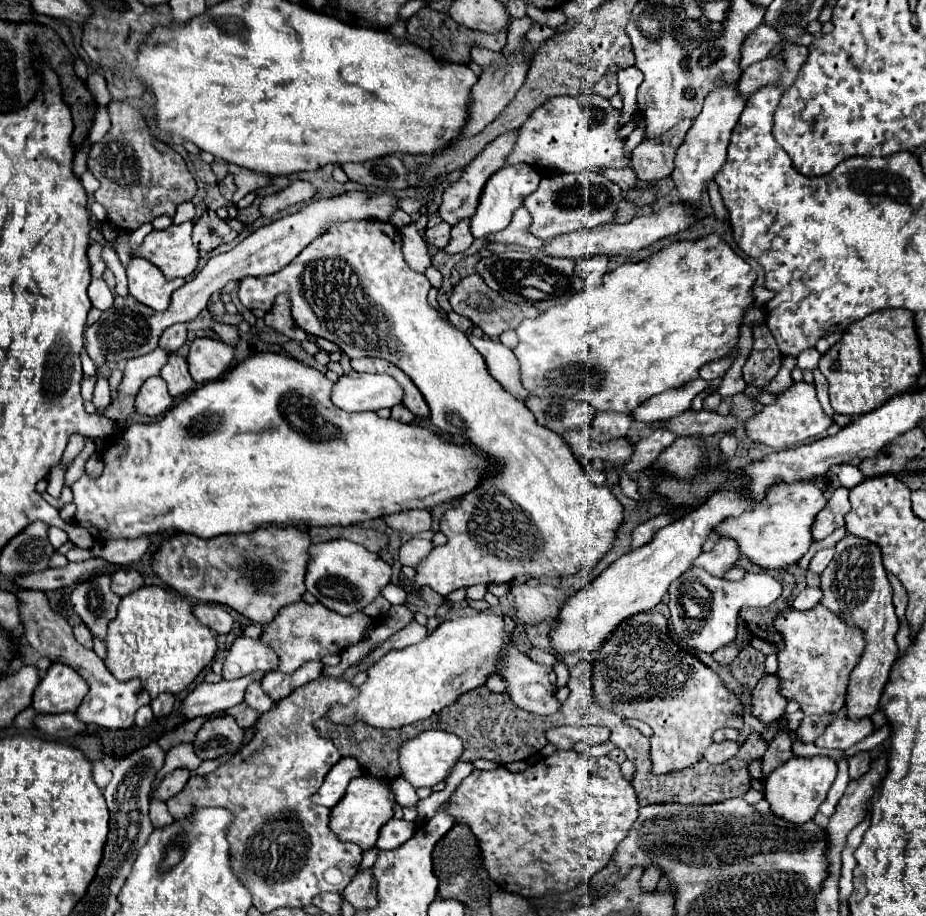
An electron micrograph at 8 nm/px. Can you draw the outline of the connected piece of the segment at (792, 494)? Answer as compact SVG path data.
M776 483L768 499L754 505L740 517L730 517L716 527L718 535L738 541L740 551L762 569L786 569L794 565L812 545L812 523L820 509L826 507L822 491L814 483Z

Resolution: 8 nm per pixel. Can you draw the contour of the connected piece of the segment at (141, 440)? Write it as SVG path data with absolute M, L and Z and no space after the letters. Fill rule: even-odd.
M260 353L244 359L238 363L224 379L204 383L194 393L188 393L178 405L174 405L160 421L154 423L132 423L126 427L126 431L118 439L110 439L104 453L104 471L100 477L92 479L88 473L84 473L74 485L74 505L76 515L74 521L78 525L84 525L92 531L92 537L96 541L112 541L112 539L138 539L144 535L154 535L160 531L182 531L192 533L202 539L218 537L224 533L250 533L258 527L316 527L316 525L358 525L388 513L400 513L406 509L430 509L440 503L448 503L456 497L462 497L464 493L472 491L480 477L488 471L488 459L480 455L478 451L472 451L470 445L454 445L442 441L432 431L418 427L418 425L406 425L394 419L380 419L374 411L362 411L362 413L348 413L340 411L340 407L332 405L326 407L322 401L330 399L334 383L314 367L308 367L296 359L288 359L284 355L276 353Z

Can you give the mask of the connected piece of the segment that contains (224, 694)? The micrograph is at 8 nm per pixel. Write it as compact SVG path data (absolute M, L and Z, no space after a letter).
M252 673L242 679L234 681L220 681L220 683L200 683L194 687L194 691L182 701L178 715L182 719L196 719L196 717L208 717L216 711L230 709L244 701L244 691L252 679L262 679L264 673Z

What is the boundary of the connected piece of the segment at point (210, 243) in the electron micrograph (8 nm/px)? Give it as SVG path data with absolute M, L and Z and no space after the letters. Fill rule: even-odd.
M206 211L196 223L194 223L194 235L192 241L198 249L212 251L222 243L230 243L238 233L228 227L226 221L218 219L214 211Z

